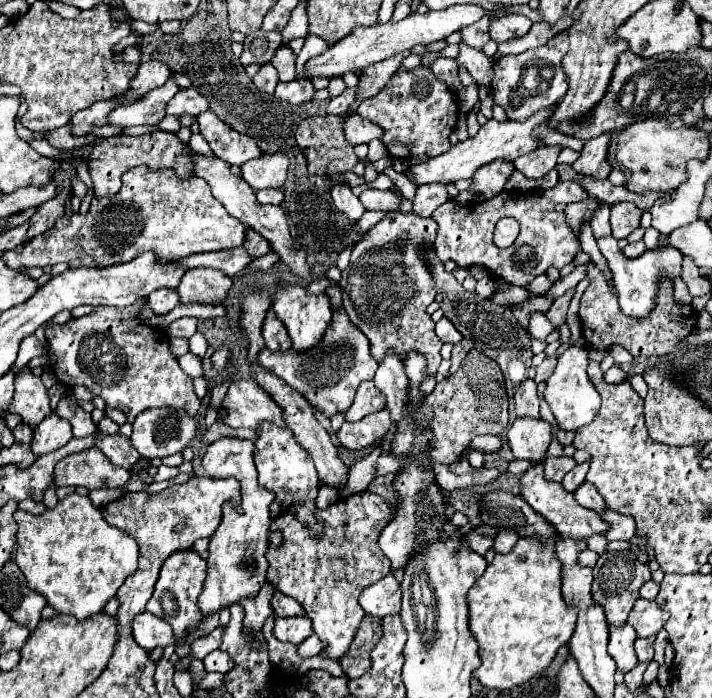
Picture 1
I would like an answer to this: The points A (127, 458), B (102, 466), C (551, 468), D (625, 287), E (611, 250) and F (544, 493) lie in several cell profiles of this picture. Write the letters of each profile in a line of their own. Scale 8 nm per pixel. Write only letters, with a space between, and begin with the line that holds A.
A
B
C
D E
F

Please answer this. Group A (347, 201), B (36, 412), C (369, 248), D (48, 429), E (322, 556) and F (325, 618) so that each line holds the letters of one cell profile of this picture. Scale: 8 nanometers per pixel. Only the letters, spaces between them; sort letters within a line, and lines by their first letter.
A
B
C
D
E F

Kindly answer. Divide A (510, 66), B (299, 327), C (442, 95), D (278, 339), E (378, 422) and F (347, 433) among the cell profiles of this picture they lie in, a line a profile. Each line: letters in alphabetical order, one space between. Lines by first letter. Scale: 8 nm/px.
A
B
C
D
E F

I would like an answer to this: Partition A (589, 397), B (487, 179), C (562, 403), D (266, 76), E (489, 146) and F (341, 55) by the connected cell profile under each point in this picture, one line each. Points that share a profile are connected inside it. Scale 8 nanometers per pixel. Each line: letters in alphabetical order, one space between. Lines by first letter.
A C
B
D
E
F

